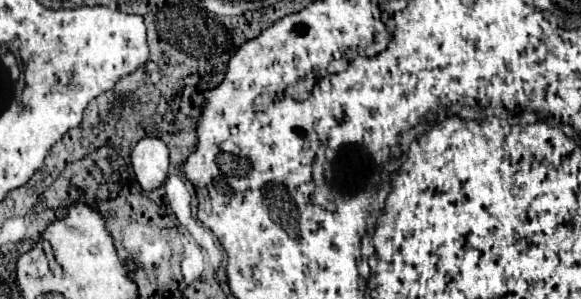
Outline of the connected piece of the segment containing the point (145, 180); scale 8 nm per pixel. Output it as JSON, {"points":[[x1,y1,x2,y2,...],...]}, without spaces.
{"points":[[140,140,132,150,132,168,144,190,156,190,168,172,168,150,160,140]]}

